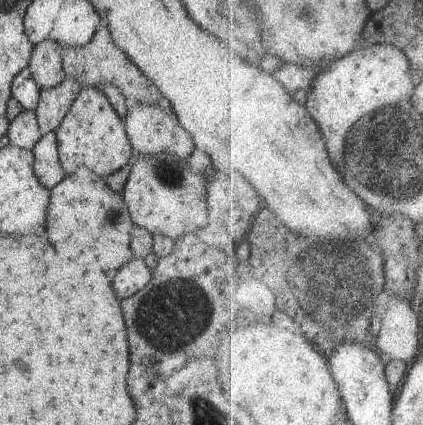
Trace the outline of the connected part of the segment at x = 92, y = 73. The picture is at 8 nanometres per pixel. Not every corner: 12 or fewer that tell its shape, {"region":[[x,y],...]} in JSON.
{"region":[[101,21],[86,46],[62,54],[66,76],[86,88],[117,86],[128,103],[160,91],[113,43]]}

